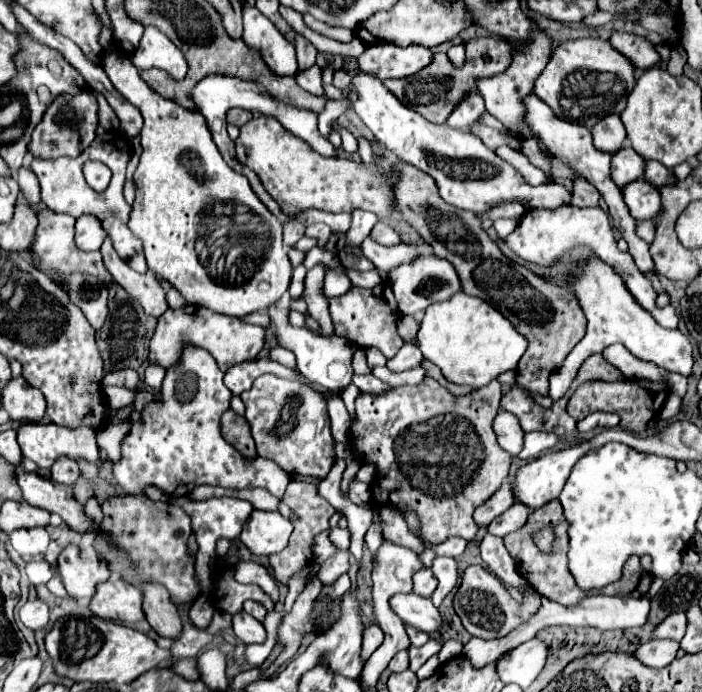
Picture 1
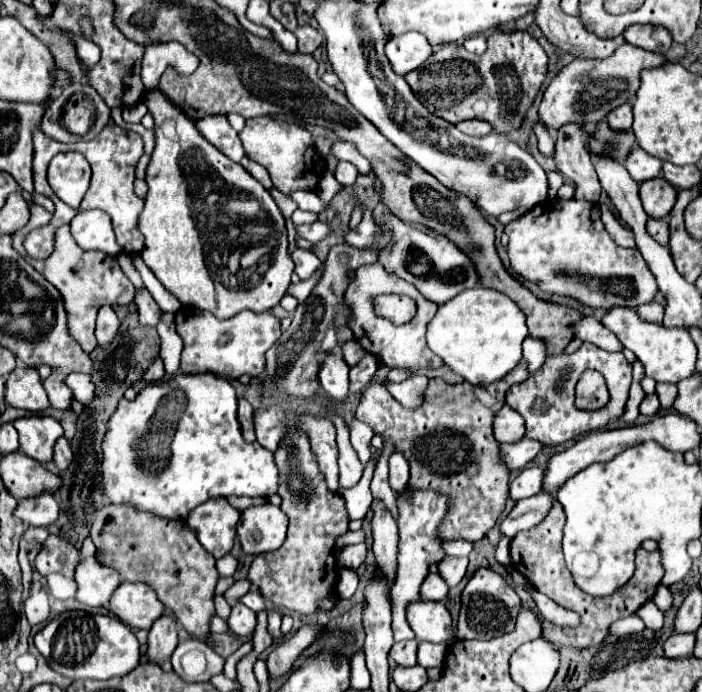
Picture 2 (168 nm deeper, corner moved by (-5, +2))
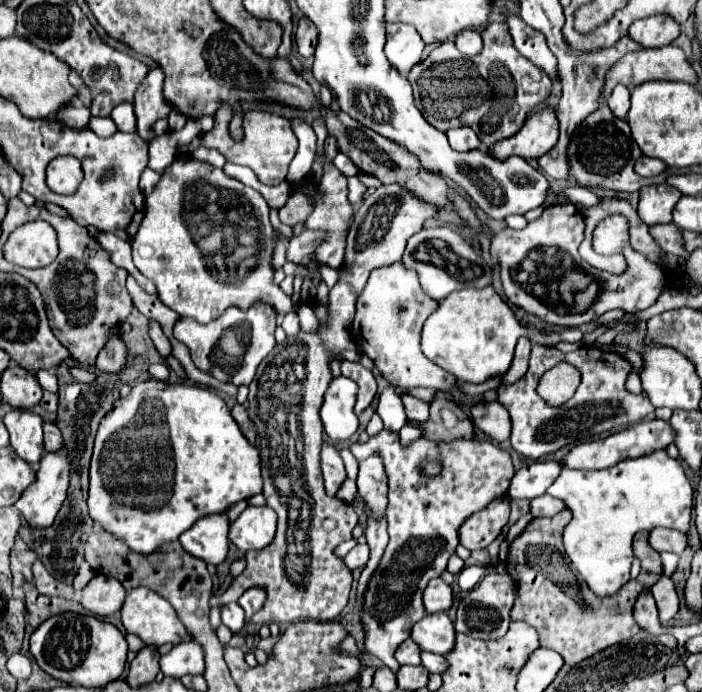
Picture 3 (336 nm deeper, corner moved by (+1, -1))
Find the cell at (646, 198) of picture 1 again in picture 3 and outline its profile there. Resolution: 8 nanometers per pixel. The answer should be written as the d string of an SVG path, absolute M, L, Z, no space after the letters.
M665 183L647 185L639 189L637 213L641 221L647 225L671 223L671 211L679 199L681 199L681 193L675 187L667 187Z

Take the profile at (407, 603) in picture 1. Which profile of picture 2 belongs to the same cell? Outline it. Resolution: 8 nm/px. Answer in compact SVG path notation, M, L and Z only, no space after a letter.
M419 600L409 604L407 622L415 632L417 642L447 644L453 640L451 614L443 602Z

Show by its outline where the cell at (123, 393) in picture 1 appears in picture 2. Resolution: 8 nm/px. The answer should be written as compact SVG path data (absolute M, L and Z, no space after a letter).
M71 374L67 376L67 386L71 388L75 400L79 400L81 404L89 404L93 400L95 394L95 384L89 380L87 374Z

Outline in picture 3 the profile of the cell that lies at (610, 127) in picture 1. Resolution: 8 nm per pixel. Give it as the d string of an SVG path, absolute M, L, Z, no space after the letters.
M615 87L613 89L613 95L609 97L607 105L609 109L613 111L613 115L617 115L619 119L625 119L627 117L627 111L629 111L629 95L631 91L627 87Z

